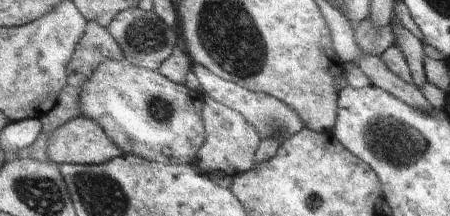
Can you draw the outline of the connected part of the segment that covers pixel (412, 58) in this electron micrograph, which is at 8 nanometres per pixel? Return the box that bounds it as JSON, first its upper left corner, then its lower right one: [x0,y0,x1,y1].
[391,18,427,87]

